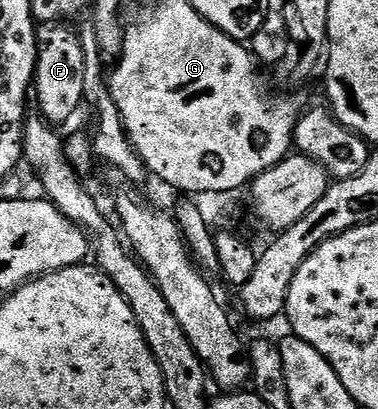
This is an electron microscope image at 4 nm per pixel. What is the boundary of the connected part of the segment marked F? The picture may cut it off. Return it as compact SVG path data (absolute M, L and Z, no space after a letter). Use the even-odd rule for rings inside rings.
M56 20L42 23L37 30L39 55L35 61L33 102L39 105L38 113L41 117L56 128L62 127L62 122L69 121L78 112L79 106L84 105L85 55L78 33L67 26L70 25Z

